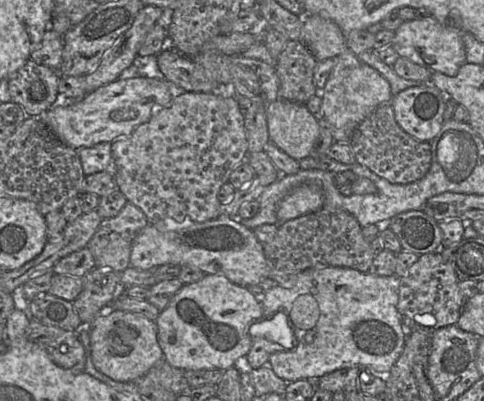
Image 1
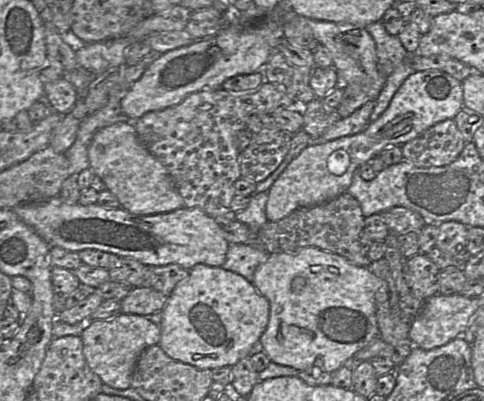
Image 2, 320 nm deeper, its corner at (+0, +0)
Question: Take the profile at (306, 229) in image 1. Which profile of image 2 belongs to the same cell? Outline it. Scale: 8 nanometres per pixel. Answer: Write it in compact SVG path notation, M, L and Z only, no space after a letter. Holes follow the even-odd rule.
M345 191L327 202L298 208L278 221L267 221L258 229L237 220L222 225L221 228L229 243L247 244L270 255L294 252L304 247L317 247L339 254L358 266L367 267L371 260L362 253L359 241L364 228L364 218L359 202Z

